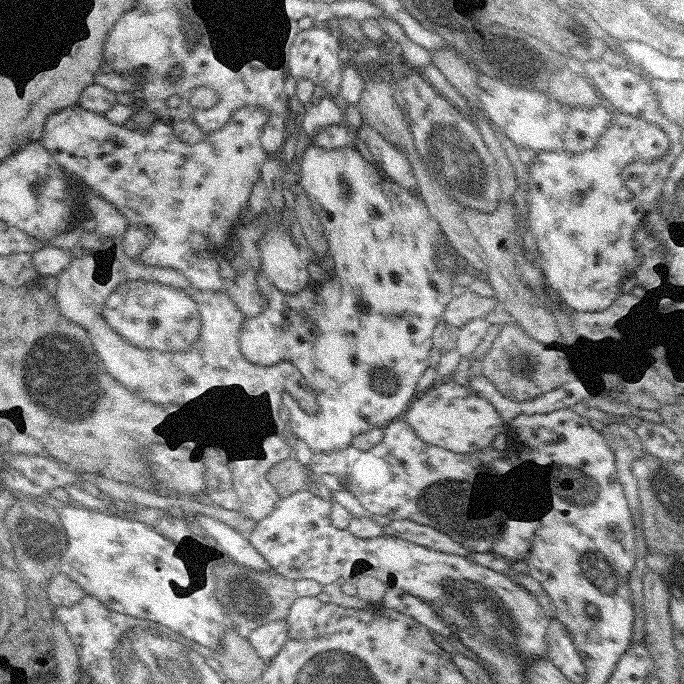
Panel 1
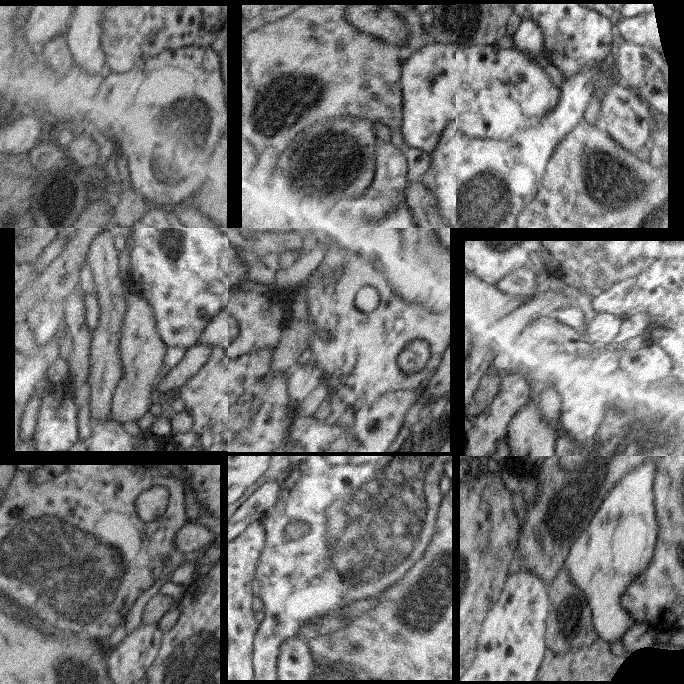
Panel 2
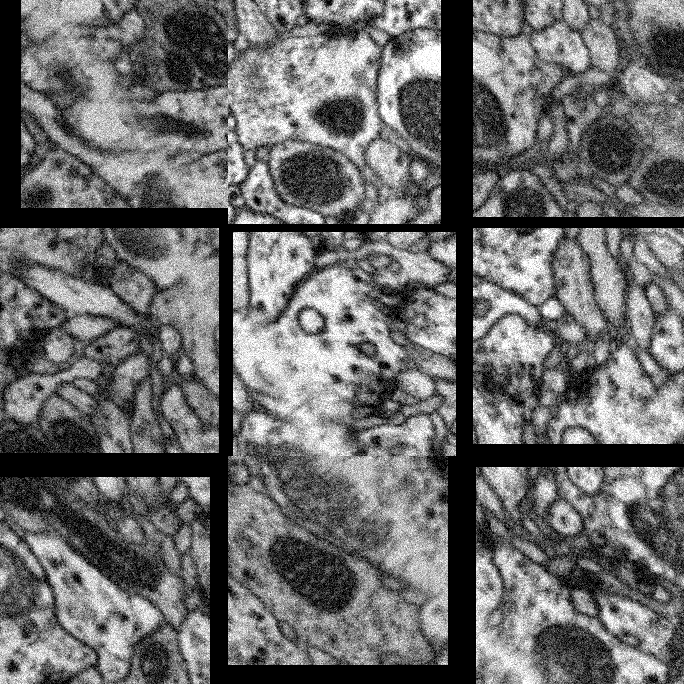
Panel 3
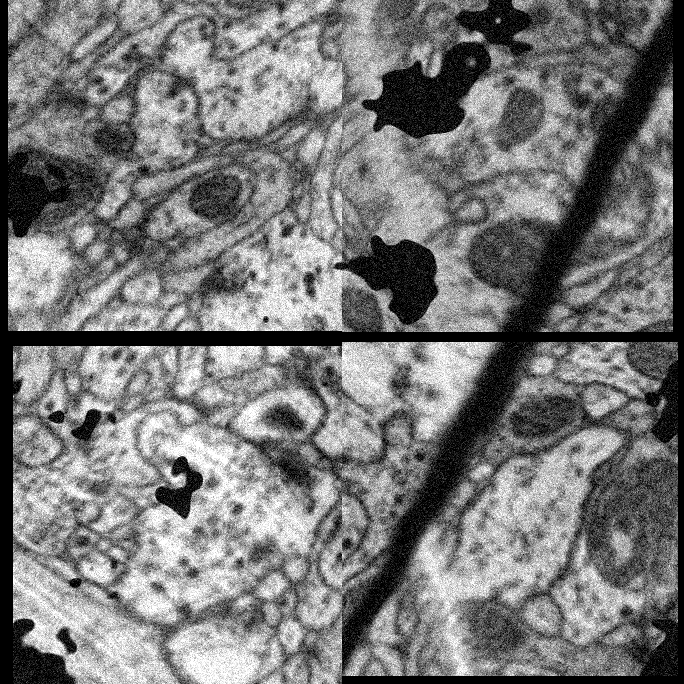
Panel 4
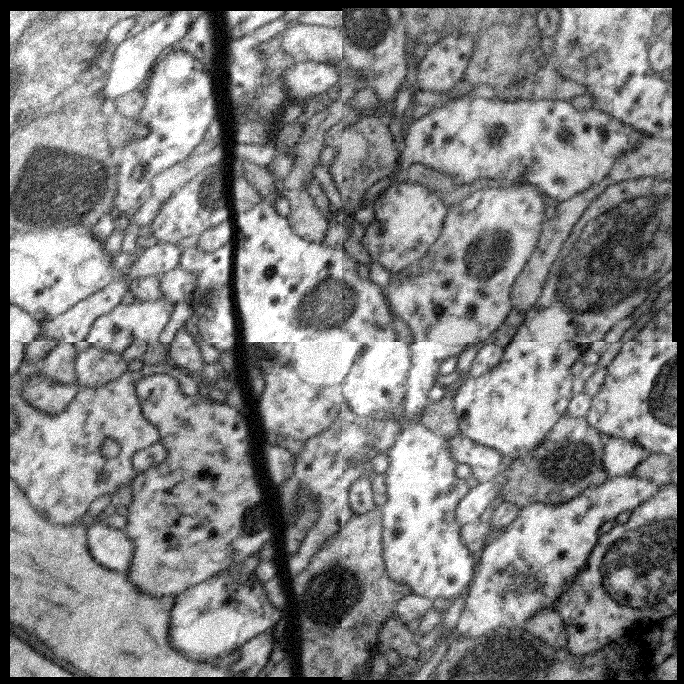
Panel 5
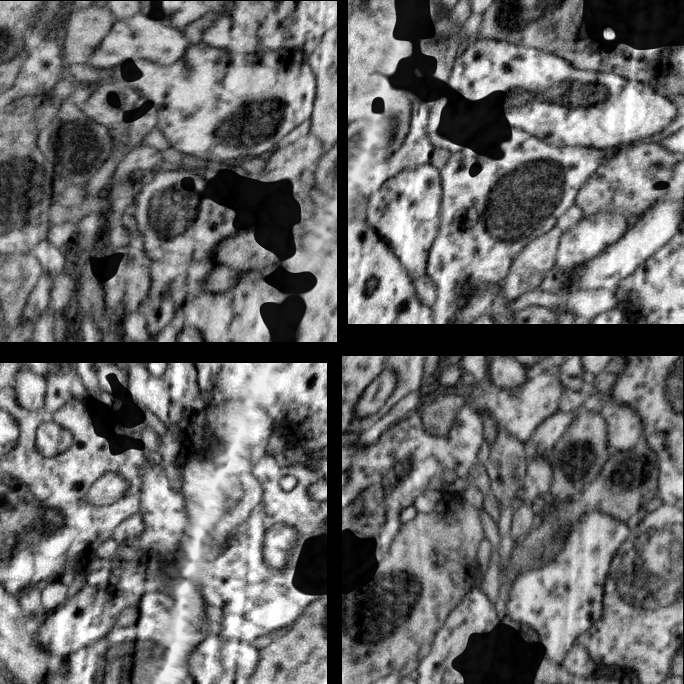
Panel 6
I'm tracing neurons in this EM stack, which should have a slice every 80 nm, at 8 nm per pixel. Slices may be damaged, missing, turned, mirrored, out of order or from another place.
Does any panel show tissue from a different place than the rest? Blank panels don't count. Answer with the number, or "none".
none

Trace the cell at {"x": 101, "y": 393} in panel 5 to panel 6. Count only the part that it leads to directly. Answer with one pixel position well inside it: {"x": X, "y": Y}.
{"x": 33, "y": 515}

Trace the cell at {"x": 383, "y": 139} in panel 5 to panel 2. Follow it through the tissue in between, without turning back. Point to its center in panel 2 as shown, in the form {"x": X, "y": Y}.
{"x": 332, "y": 161}

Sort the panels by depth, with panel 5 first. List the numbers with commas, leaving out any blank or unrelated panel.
5, 4, 1, 6, 3, 2

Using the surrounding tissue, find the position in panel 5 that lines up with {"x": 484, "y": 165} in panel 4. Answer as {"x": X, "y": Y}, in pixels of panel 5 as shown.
{"x": 466, "y": 178}

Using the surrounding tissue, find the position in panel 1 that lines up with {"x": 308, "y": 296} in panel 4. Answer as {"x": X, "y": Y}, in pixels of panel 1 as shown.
{"x": 388, "y": 296}

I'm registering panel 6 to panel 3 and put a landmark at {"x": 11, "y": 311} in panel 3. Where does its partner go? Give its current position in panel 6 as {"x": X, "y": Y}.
{"x": 658, "y": 283}

